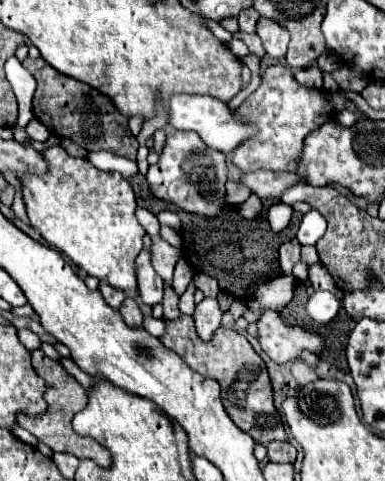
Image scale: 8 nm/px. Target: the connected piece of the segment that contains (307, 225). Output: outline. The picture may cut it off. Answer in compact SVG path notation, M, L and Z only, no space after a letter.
M311 209L303 215L301 227L297 231L297 239L301 245L315 245L317 239L325 233L325 229L327 229L325 217L317 209Z

